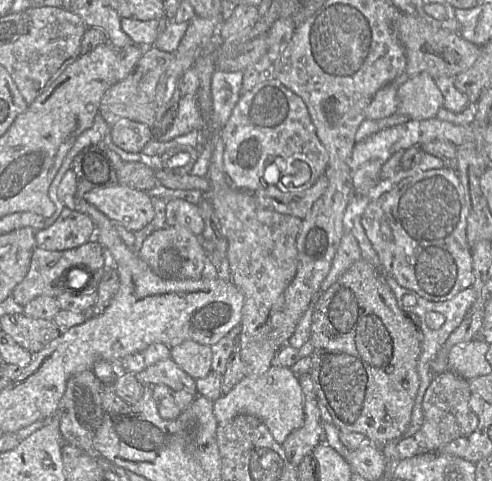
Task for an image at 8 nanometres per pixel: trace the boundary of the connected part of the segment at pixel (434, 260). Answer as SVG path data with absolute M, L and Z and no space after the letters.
M443 167L440 169L431 169L423 171L415 176L411 176L400 181L389 191L369 203L364 213L362 214L361 222L368 239L370 240L373 248L378 254L381 263L381 272L384 275L392 276L400 286L415 291L427 300L434 302L442 302L450 300L460 291L471 287L474 283L471 247L467 242L468 214L469 207L466 203L464 188L457 172L448 167Z

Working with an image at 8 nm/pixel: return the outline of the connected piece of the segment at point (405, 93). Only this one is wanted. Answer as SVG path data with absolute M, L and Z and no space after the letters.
M423 72L410 77L397 90L397 112L414 120L435 118L444 104L435 79Z

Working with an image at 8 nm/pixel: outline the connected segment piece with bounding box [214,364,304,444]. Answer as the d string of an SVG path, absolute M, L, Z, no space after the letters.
M274 364L260 375L246 375L228 393L214 401L214 416L218 424L238 414L250 414L261 419L275 441L282 444L292 431L304 423L303 392L299 376L290 367Z

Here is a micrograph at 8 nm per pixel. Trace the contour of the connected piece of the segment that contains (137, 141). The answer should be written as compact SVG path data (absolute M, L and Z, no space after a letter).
M121 119L111 127L113 143L130 153L140 153L153 138L152 129L144 123Z

